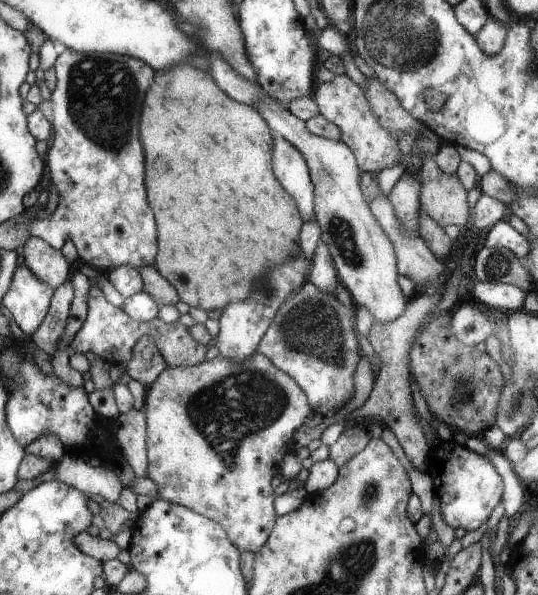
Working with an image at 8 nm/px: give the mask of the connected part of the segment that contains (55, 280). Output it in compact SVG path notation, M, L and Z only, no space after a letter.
M31 236L23 248L23 261L43 281L57 289L70 277L71 263L61 250L51 247L47 241Z

